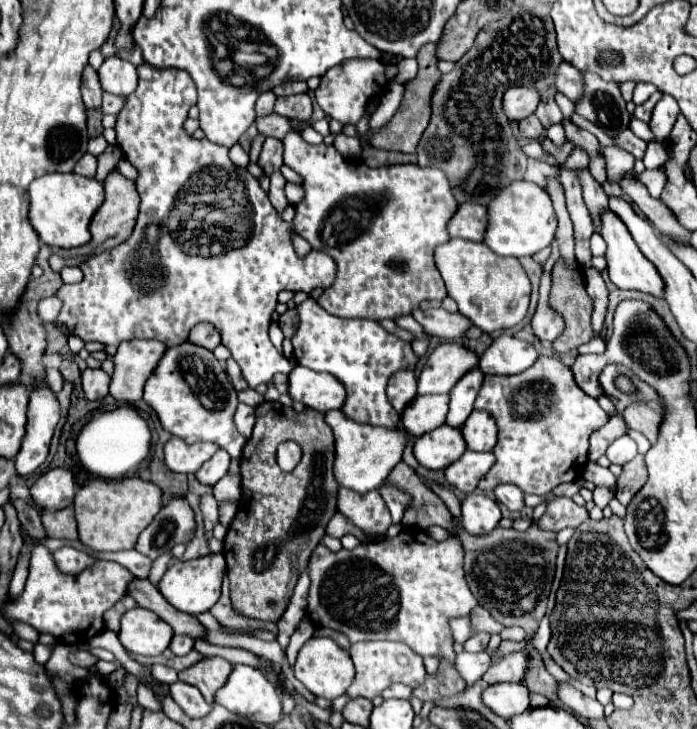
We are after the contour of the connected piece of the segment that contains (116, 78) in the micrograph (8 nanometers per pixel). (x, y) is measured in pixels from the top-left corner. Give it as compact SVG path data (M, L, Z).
M111 56L99 70L99 80L105 92L129 96L137 88L137 68L129 60Z

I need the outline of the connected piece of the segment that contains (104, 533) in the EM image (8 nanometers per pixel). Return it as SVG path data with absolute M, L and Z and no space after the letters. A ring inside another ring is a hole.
M95 478L91 482L87 482L85 486L81 486L75 494L75 516L77 516L77 524L79 524L79 540L93 548L95 552L119 552L119 550L133 550L137 544L139 534L153 522L153 518L159 514L159 510L163 508L163 490L147 480L141 478L125 478L125 480L101 480Z

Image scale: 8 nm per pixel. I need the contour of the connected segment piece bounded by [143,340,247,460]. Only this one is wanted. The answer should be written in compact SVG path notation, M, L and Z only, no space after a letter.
M189 340L167 348L157 368L145 382L143 400L157 412L163 428L169 430L173 436L189 444L215 442L223 450L227 450L231 458L241 458L241 450L247 440L237 432L233 424L233 414L239 404L237 392L223 364L213 356L211 350Z

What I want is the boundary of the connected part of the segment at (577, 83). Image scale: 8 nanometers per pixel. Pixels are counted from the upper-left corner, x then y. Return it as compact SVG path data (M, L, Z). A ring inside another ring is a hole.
M561 62L555 72L555 86L559 92L575 102L577 94L581 94L581 72L573 64Z

